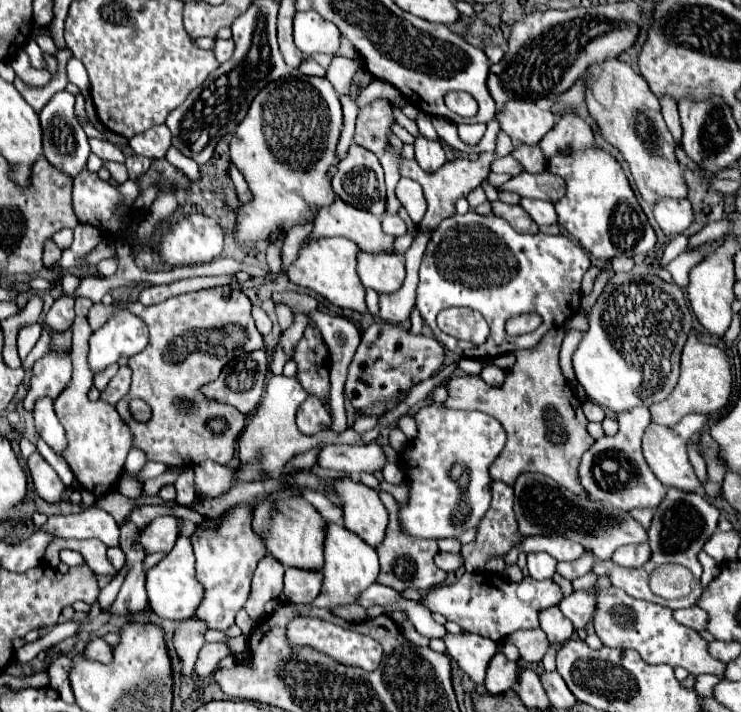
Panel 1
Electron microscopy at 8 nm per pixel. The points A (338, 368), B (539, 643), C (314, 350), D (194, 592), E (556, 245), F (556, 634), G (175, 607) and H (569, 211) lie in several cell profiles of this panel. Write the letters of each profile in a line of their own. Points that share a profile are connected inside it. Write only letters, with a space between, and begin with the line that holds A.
A
B
C
D G
E
F
H

